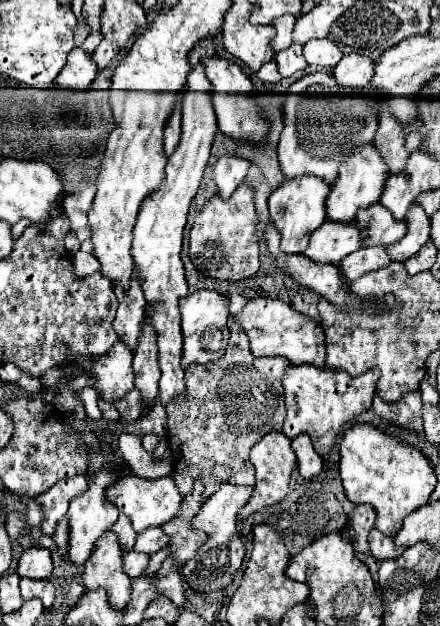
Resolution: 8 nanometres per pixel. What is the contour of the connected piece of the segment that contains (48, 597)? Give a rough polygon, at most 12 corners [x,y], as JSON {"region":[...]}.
{"region":[[20,580],[22,598],[40,598],[44,608],[54,604],[50,580]]}

